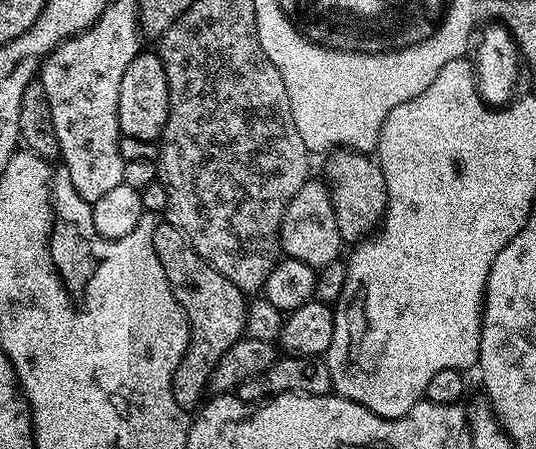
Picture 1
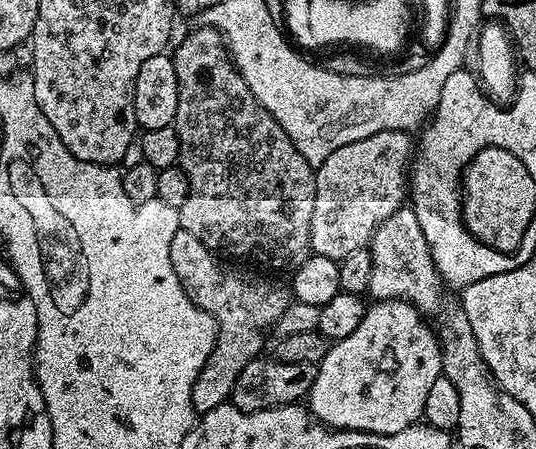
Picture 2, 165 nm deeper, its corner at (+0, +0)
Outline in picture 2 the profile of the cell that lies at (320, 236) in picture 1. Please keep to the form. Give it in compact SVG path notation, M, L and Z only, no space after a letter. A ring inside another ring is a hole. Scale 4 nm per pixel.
M382 130L358 142L338 146L315 169L314 215L310 217L312 252L339 262L346 254L367 248L374 230L390 214L405 207L410 192L410 165L414 140L407 131Z

